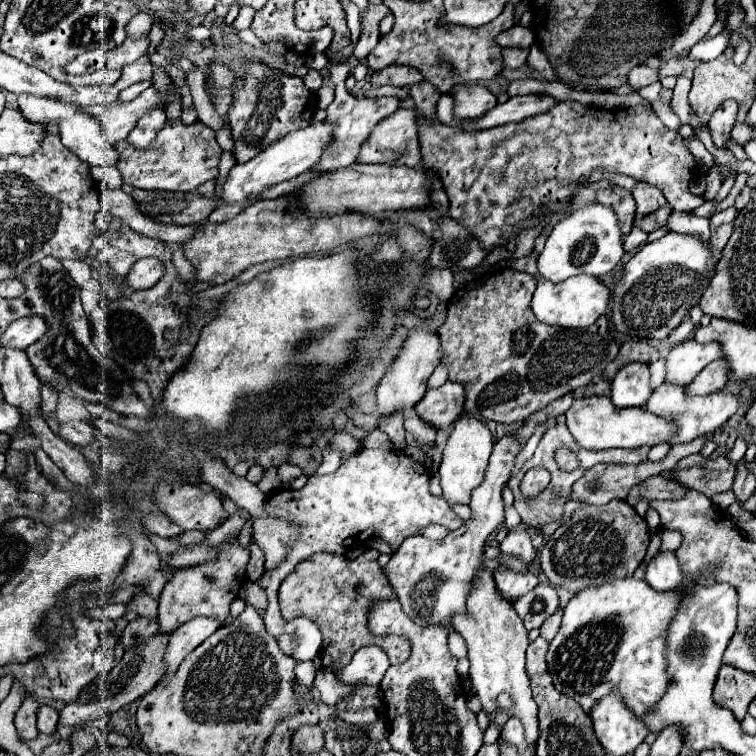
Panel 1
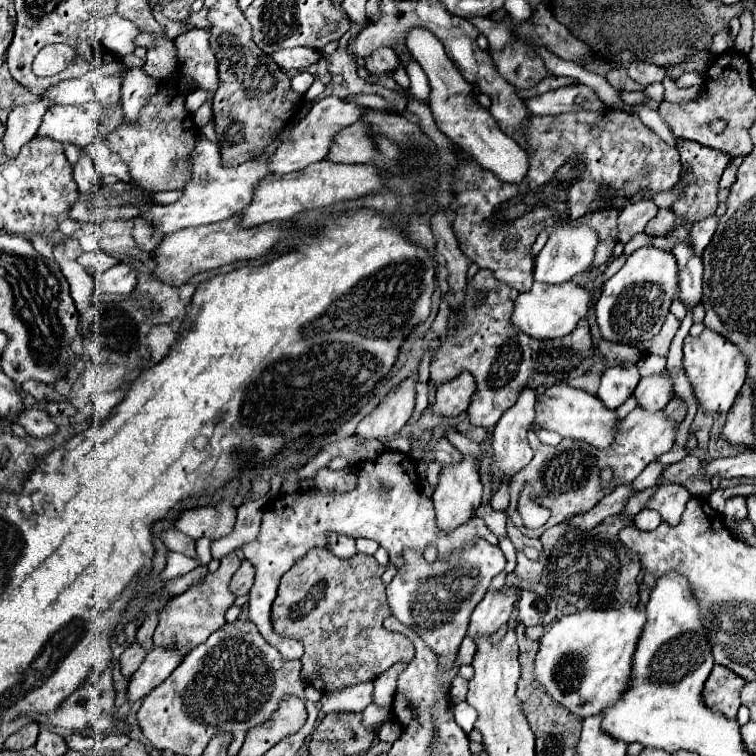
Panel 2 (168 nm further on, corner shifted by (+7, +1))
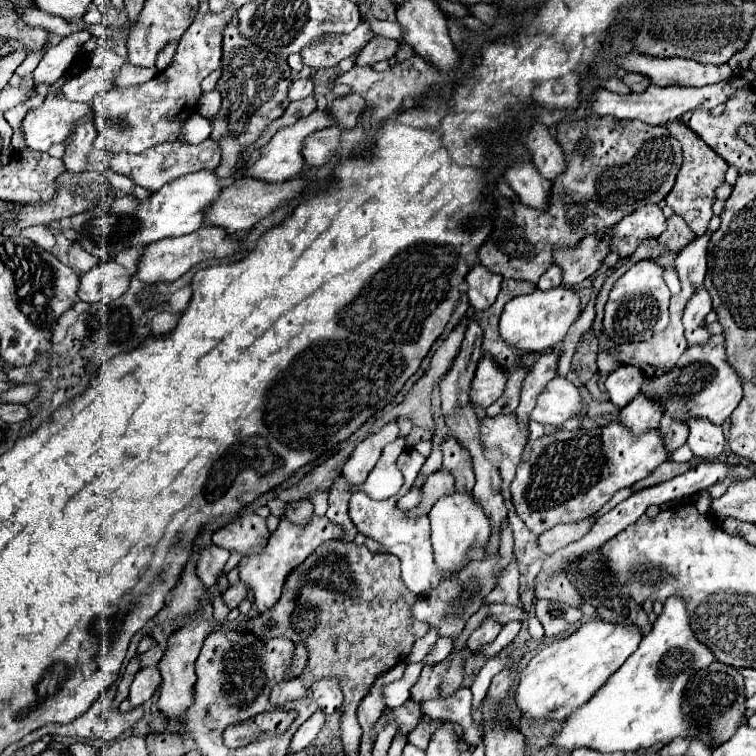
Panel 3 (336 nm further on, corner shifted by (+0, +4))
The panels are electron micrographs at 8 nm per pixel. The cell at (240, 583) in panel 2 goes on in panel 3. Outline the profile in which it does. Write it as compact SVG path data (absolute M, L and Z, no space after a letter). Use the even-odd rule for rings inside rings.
M237 582L235 586L227 588L227 592L223 592L221 598L223 598L223 602L233 610L233 608L237 608L237 606L247 598L247 592L249 592L249 588L247 588L243 582Z

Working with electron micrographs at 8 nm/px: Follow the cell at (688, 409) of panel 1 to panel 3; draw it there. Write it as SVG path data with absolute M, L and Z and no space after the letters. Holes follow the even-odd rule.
M619 422L589 430L561 428L533 442L529 460L517 466L515 480L511 482L511 500L517 516L539 536L557 524L579 522L593 516L617 490L633 486L665 460L665 444L657 430L635 438Z

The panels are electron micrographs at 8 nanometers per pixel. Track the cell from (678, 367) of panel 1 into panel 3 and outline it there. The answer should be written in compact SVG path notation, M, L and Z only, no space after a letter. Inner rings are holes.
M639 394L621 410L619 422L623 422L623 426L629 428L633 436L641 436L657 428L661 416L663 416L663 410L659 408L659 404Z

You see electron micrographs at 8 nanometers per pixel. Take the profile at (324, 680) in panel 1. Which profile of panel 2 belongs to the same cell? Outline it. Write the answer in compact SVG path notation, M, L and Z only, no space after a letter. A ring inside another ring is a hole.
M358 683L342 691L326 691L322 695L322 711L364 711L372 703L372 683Z

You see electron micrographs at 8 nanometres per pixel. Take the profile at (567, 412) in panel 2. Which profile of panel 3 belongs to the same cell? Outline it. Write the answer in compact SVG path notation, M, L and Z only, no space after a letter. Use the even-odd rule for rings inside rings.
M557 376L537 396L537 404L531 412L531 420L539 424L561 426L565 420L579 416L581 408L583 408L583 398L579 388L569 380Z

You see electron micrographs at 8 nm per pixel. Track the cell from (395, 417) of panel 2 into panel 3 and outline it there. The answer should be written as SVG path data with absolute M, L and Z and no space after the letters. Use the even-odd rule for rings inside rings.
M397 422L385 424L377 434L365 438L359 446L355 446L351 458L343 466L343 478L355 486L363 484L369 476L369 472L375 468L381 450L397 438Z

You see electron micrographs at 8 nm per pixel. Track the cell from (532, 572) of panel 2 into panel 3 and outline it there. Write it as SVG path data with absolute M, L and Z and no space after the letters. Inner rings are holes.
M553 576L547 580L547 584L535 584L535 596L565 602L575 608L583 606L581 594L573 588L573 584L567 580L567 576Z

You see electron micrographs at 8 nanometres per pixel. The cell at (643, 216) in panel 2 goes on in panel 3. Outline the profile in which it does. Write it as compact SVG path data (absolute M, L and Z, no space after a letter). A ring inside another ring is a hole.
M657 204L643 206L633 214L625 216L611 230L611 250L627 260L645 238L659 238L667 228L667 218Z

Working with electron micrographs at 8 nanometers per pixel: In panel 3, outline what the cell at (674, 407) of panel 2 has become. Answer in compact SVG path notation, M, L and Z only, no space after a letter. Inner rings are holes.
M663 416L661 424L659 424L659 434L661 434L663 442L665 442L665 448L667 448L667 454L669 454L669 460L671 460L671 454L673 454L679 446L683 446L683 444L687 442L689 430L687 430L685 424L675 422L675 420L671 420L669 416Z

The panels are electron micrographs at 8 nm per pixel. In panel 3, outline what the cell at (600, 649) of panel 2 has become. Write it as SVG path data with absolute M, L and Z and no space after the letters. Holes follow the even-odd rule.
M589 620L571 636L549 644L531 658L527 668L521 672L513 700L521 714L527 714L535 722L565 720L575 708L585 704L615 670L621 668L621 664L637 650L639 642L641 632L637 626Z

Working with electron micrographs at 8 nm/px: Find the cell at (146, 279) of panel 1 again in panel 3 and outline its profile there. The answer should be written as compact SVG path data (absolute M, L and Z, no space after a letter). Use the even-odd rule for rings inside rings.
M113 260L99 262L95 268L91 268L81 276L77 298L87 304L95 302L107 304L119 298L129 288L129 282L131 282L129 270L125 270Z

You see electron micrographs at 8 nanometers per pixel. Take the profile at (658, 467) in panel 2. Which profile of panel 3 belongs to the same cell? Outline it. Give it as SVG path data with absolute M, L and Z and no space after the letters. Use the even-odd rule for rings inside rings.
M625 488L625 490L619 490L619 492L617 492L617 494L615 494L615 496L613 496L613 498L611 498L611 500L609 500L609 502L607 502L607 504L605 504L605 506L603 506L603 508L601 508L601 510L599 510L599 512L595 514L595 518L598 519L599 516L607 514L607 512L609 512L611 508L615 508L615 506L617 506L619 502L623 502L623 500L625 500L625 498L629 496L629 494L631 494L631 488Z

